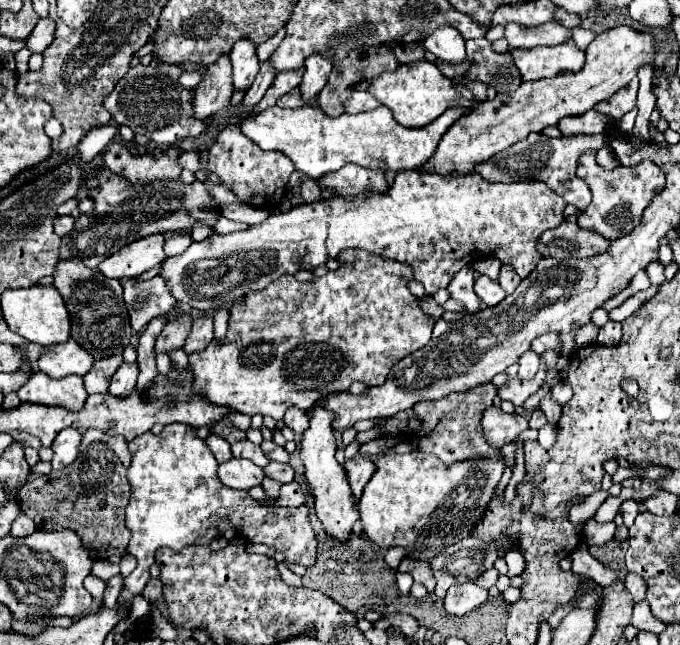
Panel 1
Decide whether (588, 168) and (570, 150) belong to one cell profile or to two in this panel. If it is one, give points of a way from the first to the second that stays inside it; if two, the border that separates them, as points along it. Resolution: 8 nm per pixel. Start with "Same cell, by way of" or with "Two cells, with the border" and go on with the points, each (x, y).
Two cells, with the border (580, 212), (587, 209), (589, 203), (591, 203), (592, 193), (587, 183), (577, 177), (576, 168), (578, 167), (578, 160), (583, 153), (597, 151)

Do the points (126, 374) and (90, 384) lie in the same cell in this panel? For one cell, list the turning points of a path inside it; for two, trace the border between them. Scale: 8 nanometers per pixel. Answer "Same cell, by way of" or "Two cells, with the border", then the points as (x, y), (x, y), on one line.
Two cells, with the border (108, 392), (112, 376), (124, 362)

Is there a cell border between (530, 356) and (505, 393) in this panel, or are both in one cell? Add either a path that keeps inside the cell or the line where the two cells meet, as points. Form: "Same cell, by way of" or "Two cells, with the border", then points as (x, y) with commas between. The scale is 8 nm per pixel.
Two cells, with the border (518, 377), (522, 380), (532, 379), (539, 370), (540, 358)

